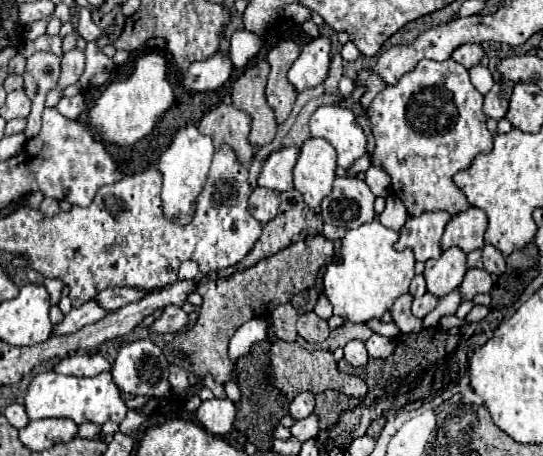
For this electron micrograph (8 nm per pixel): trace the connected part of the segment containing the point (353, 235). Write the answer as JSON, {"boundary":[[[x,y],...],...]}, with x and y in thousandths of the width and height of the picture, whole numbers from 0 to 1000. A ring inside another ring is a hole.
{"boundary":[[[698,482],[676,487],[635,513],[628,526],[628,575],[606,579],[595,605],[599,649],[617,693],[650,711],[676,711],[687,697],[702,697],[735,649],[753,640],[753,623],[764,605],[764,566],[757,548],[731,553],[724,544],[731,522],[735,513],[709,500]]]}

